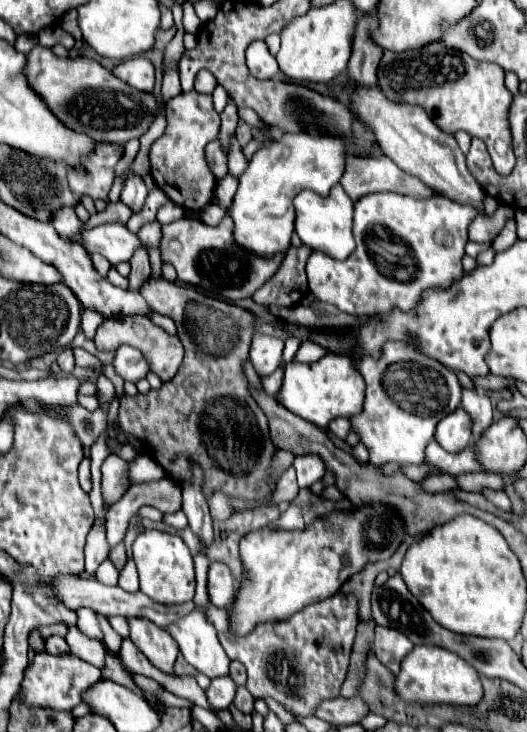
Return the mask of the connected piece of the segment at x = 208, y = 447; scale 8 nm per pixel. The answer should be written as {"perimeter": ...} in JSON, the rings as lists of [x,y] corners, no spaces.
{"perimeter":[[[150,276],[142,284],[140,294],[154,312],[164,314],[176,322],[178,336],[184,344],[186,354],[174,380],[164,382],[160,390],[150,390],[148,394],[136,396],[124,394],[120,398],[120,426],[124,428],[124,432],[140,436],[154,460],[178,484],[188,482],[188,458],[194,458],[204,468],[204,494],[210,494],[212,490],[222,490],[224,494],[246,500],[268,498],[270,492],[276,488],[276,484],[268,478],[276,446],[270,440],[268,420],[264,412],[260,412],[260,406],[252,400],[248,392],[248,380],[242,372],[242,364],[248,360],[248,348],[254,334],[256,318],[248,310],[210,298],[194,290],[192,286],[168,282],[164,276]]]}

